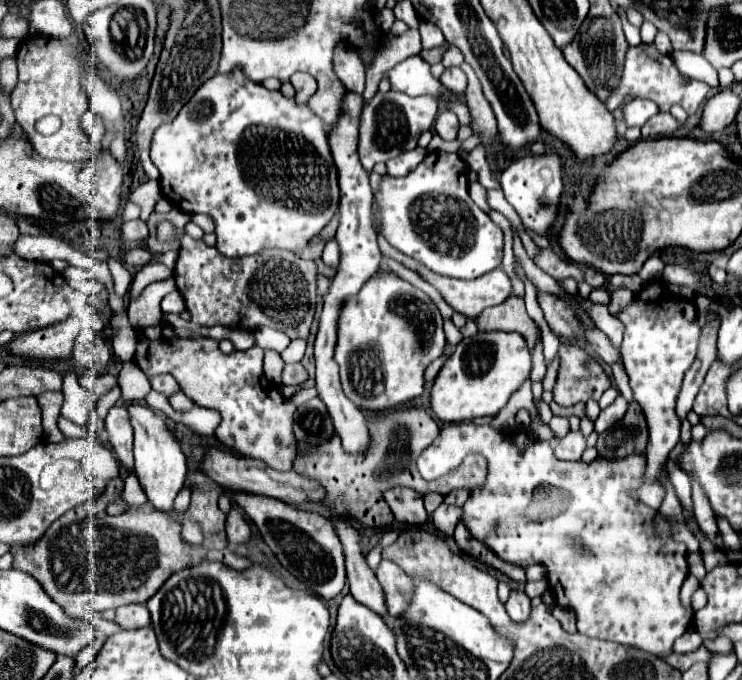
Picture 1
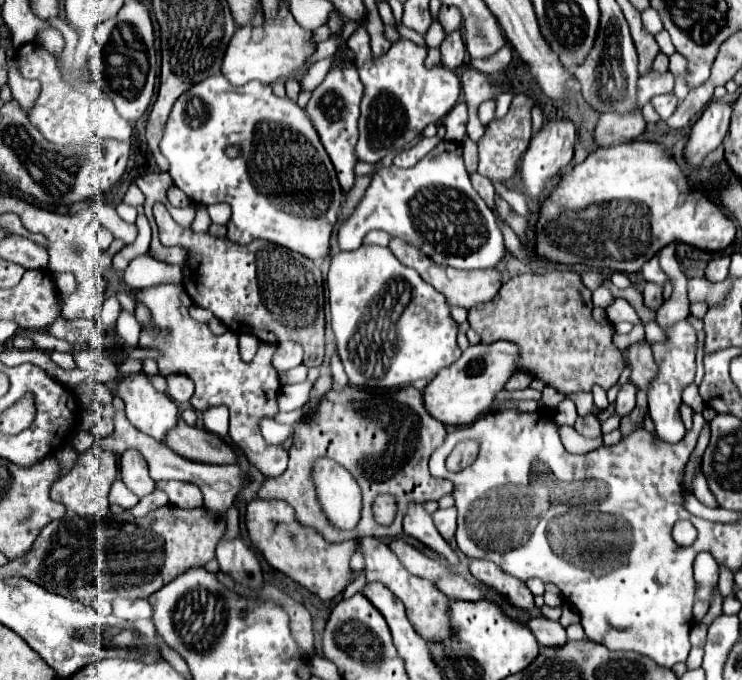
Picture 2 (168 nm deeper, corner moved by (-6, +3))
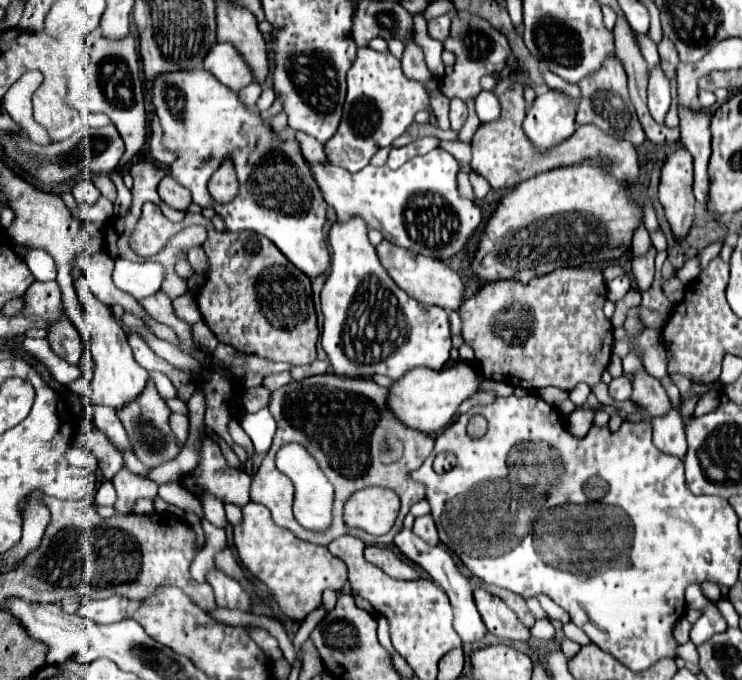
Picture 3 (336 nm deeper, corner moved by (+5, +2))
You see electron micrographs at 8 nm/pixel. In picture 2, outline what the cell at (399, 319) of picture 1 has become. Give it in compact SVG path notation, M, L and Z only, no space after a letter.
M361 245L355 251L333 255L327 287L337 351L351 385L371 389L405 387L417 379L433 379L439 369L461 357L457 345L457 323L449 315L445 297L425 283L415 269L403 265L389 247Z

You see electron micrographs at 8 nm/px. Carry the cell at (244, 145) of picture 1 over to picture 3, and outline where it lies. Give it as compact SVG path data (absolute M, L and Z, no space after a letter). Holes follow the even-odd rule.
M192 70L192 72L170 72L164 76L156 76L156 80L150 84L152 92L152 104L156 108L156 116L160 118L160 124L164 128L164 146L174 152L178 158L170 164L170 174L192 192L192 200L200 204L202 208L210 206L214 208L226 222L226 230L240 232L240 230L254 230L268 240L272 240L280 252L308 278L322 276L330 266L330 252L324 236L324 224L326 224L326 202L322 198L322 192L318 190L312 172L300 154L300 146L296 140L284 142L280 140L268 126L264 126L262 118L254 112L248 112L248 108L238 100L238 94L222 86L210 72L206 70ZM224 160L232 160L240 192L238 196L228 204L218 204L212 200L208 192L208 180L218 170L218 166Z

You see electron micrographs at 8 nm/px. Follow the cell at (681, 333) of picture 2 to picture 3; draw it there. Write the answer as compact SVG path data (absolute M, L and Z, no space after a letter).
M680 412L666 414L662 418L654 418L652 426L654 426L654 444L664 454L670 454L670 456L684 460L684 456L686 456L686 436L684 436Z

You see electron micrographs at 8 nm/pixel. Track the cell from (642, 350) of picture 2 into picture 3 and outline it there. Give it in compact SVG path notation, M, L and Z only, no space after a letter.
M644 370L636 372L632 384L634 384L632 400L646 406L652 416L664 416L664 412L672 410L672 402L666 396L666 390L654 376L646 374Z

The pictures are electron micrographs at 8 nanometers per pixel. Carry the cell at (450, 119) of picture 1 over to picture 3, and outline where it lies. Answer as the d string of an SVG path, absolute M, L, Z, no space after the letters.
M452 98L452 100L450 100L450 122L452 122L452 130L458 132L458 130L464 126L466 118L468 118L468 110L466 110L464 100Z

